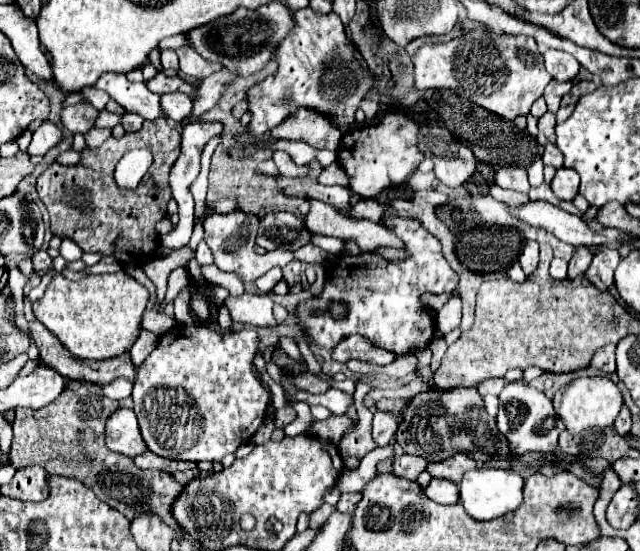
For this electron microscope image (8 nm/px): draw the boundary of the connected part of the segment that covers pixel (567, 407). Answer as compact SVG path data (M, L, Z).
M593 376L593 378L575 378L567 386L555 392L553 406L559 418L565 422L565 428L571 434L579 434L585 428L607 428L617 418L623 398L621 390L615 382L611 382L607 376Z

